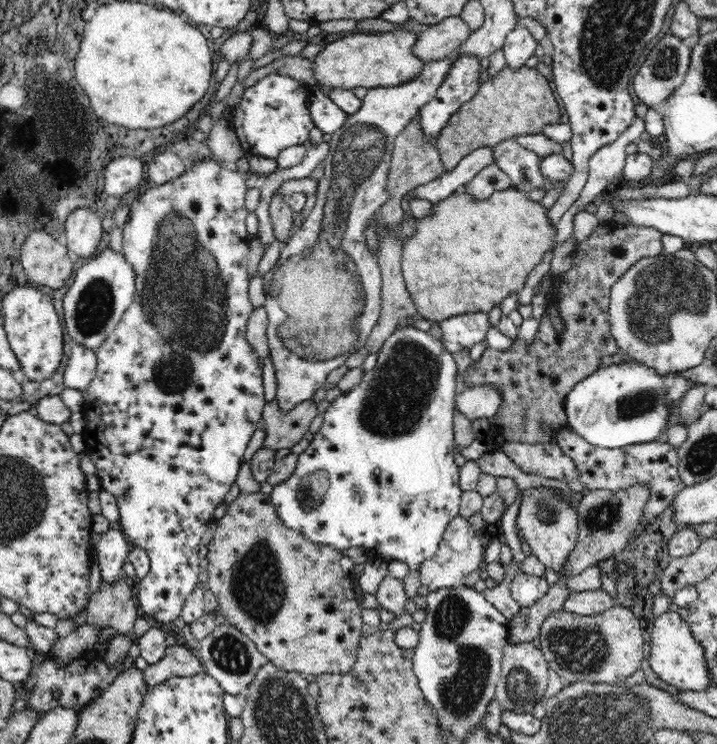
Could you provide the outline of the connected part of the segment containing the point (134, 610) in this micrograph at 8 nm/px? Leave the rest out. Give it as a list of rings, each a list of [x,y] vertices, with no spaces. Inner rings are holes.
[[[122,574],[114,584],[100,584],[98,594],[92,594],[88,604],[86,624],[90,626],[106,626],[116,628],[122,636],[136,642],[136,620],[140,618],[140,608],[134,604],[134,596],[126,584],[126,576]]]

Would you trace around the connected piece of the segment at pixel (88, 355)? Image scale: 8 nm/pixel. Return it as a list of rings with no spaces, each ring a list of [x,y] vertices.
[[[74,344],[72,354],[68,358],[68,366],[64,370],[64,388],[86,394],[90,384],[94,384],[96,372],[98,372],[96,352]]]

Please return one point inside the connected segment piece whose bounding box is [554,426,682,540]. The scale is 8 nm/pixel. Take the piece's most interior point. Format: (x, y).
(655, 464)

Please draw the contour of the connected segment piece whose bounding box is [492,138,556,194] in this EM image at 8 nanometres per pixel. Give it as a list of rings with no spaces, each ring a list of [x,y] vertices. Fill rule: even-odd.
[[[508,138],[502,144],[492,146],[492,150],[494,150],[494,164],[498,164],[512,178],[516,190],[528,194],[534,188],[544,188],[548,192],[556,184],[544,178],[544,174],[540,172],[542,156],[522,148],[522,144],[516,144],[514,138]]]

